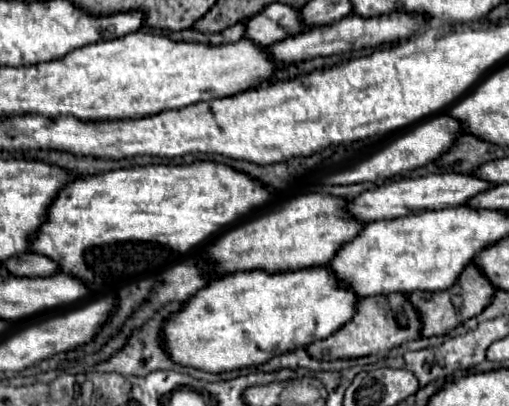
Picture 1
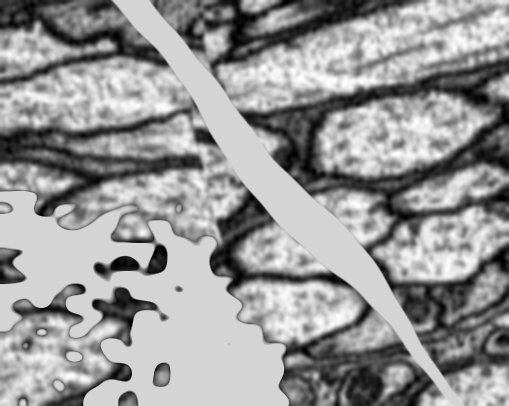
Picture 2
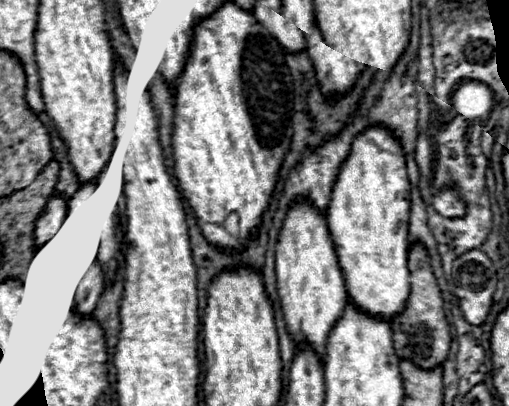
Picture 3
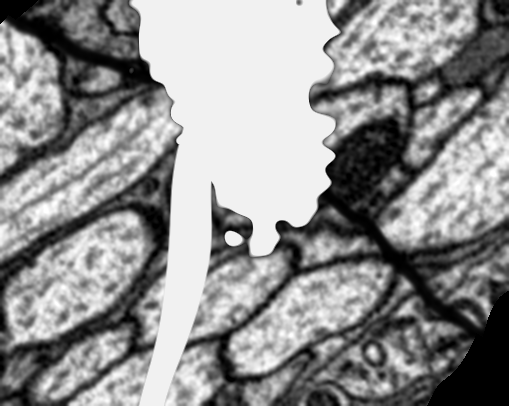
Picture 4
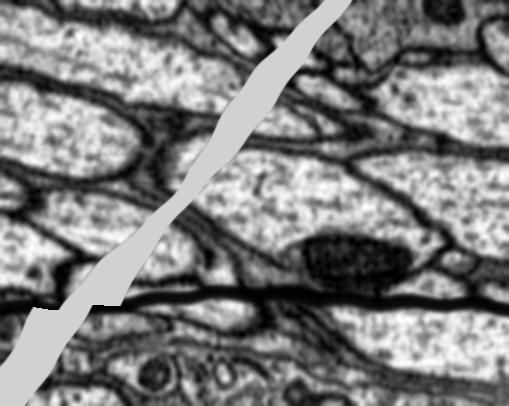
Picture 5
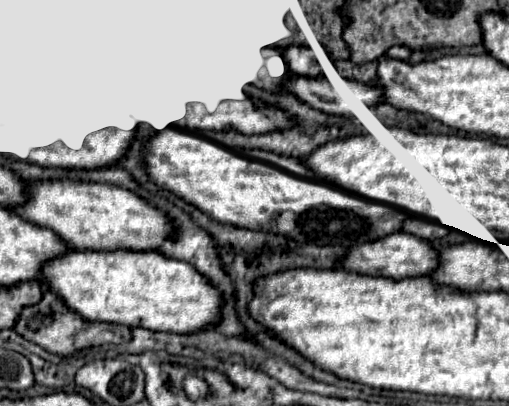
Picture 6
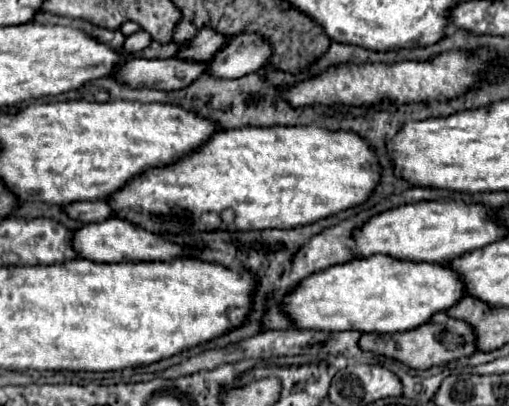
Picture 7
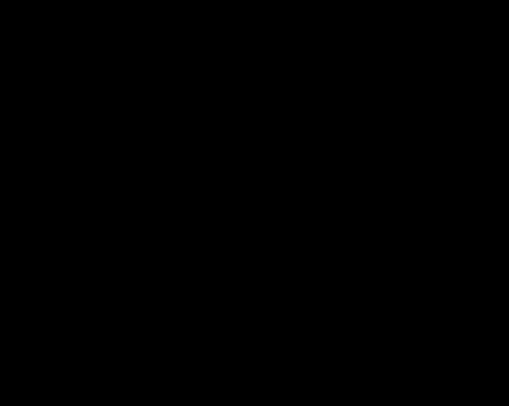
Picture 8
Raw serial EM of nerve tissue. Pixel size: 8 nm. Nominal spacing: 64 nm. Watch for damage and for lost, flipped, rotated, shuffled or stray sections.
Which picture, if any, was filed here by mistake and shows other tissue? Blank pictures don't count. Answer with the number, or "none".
none

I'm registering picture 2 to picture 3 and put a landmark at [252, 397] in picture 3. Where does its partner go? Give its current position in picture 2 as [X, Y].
[448, 133]

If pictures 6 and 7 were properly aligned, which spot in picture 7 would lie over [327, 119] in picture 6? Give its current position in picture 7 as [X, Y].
[184, 93]

